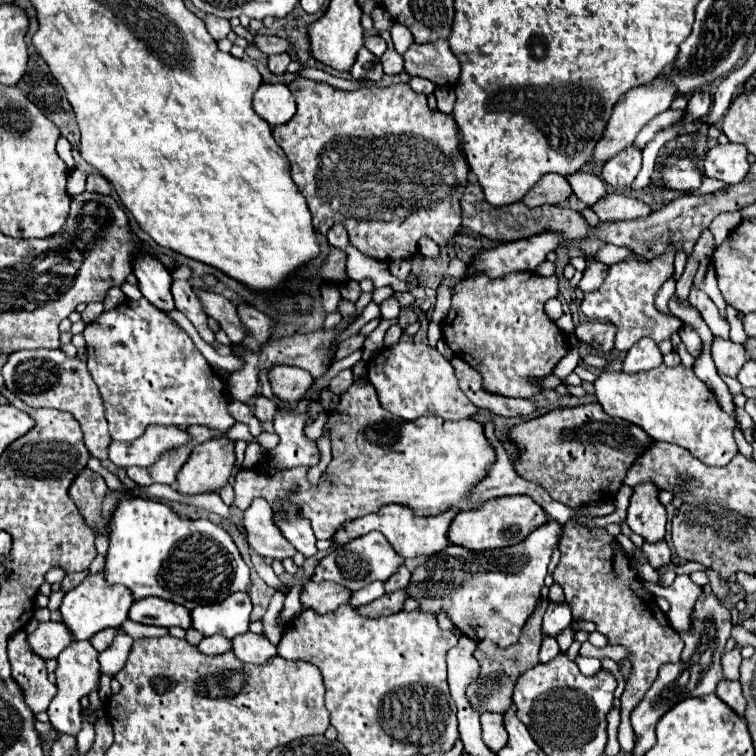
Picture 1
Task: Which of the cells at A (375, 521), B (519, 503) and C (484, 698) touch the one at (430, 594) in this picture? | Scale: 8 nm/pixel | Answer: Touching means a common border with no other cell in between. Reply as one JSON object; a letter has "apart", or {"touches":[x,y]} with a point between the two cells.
{"A":{"touches":[440,551]},"B":{"touches":[499,547]},"C":{"touches":[518,637]}}

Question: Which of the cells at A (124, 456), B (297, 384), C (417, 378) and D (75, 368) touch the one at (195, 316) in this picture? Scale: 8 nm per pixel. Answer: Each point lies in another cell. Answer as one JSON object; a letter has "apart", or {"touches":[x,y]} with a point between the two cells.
{"A":"apart","B":"apart","C":"apart","D":"apart"}

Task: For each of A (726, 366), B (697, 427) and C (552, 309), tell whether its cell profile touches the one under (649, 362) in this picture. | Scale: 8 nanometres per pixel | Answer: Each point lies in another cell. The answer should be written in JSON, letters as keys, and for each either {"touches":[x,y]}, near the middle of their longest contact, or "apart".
{"A":"apart","B":{"touches":[640,371]},"C":"apart"}

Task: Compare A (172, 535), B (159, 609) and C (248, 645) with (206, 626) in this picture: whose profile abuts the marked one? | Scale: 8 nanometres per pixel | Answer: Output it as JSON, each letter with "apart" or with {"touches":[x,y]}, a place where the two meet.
{"A":{"touches":[219,601]},"B":{"touches":[191,618]},"C":{"touches":[239,634]}}

